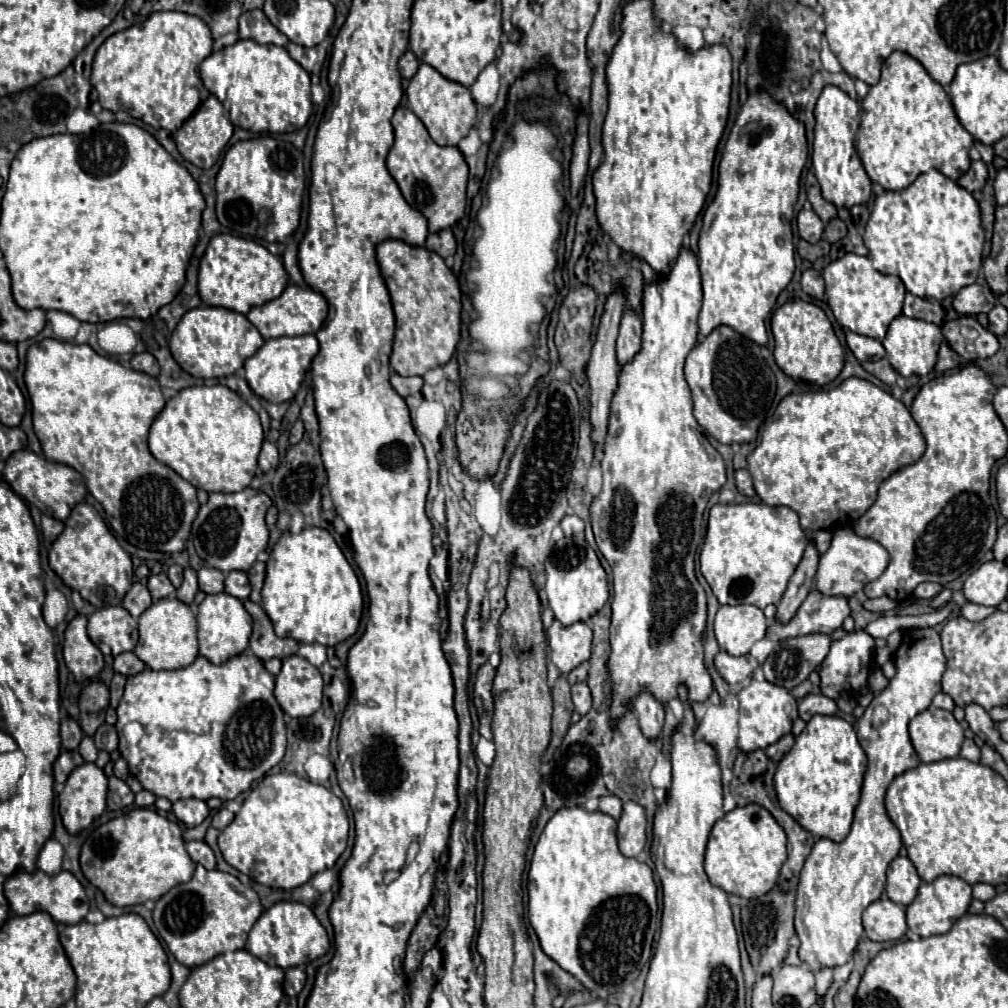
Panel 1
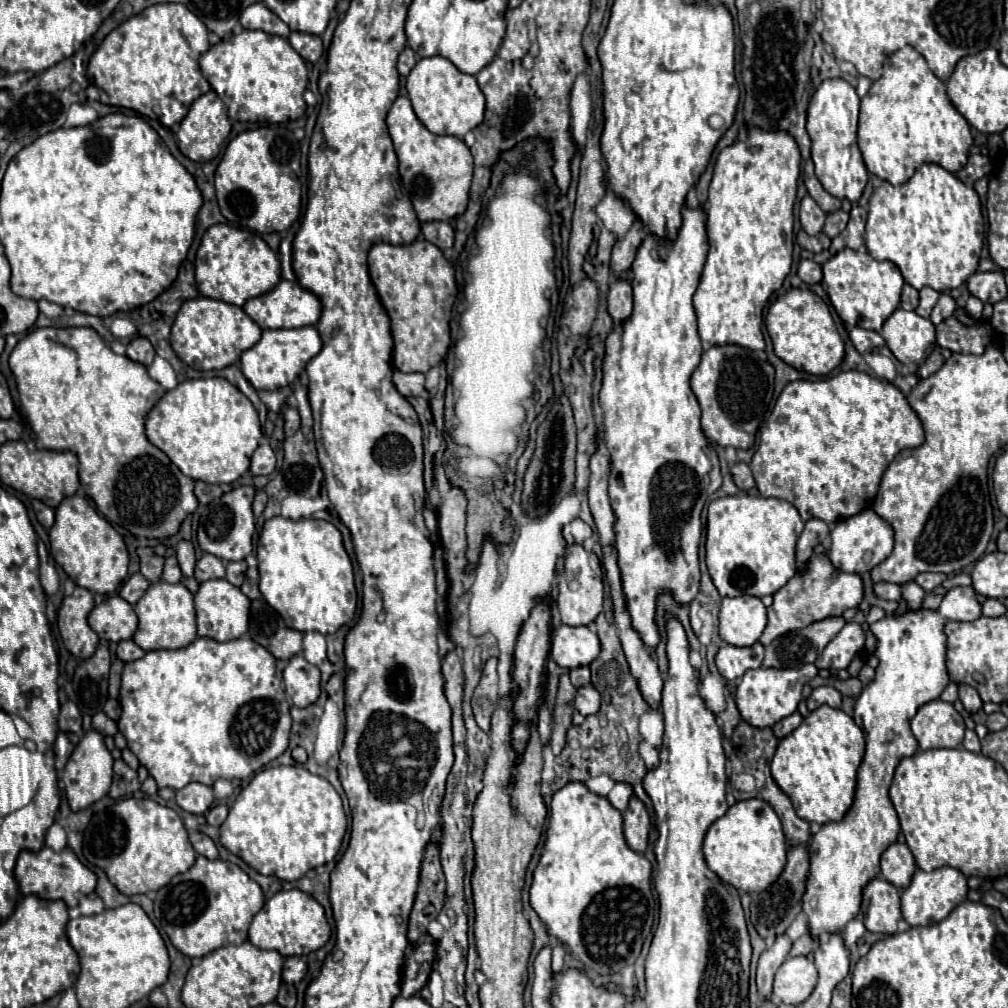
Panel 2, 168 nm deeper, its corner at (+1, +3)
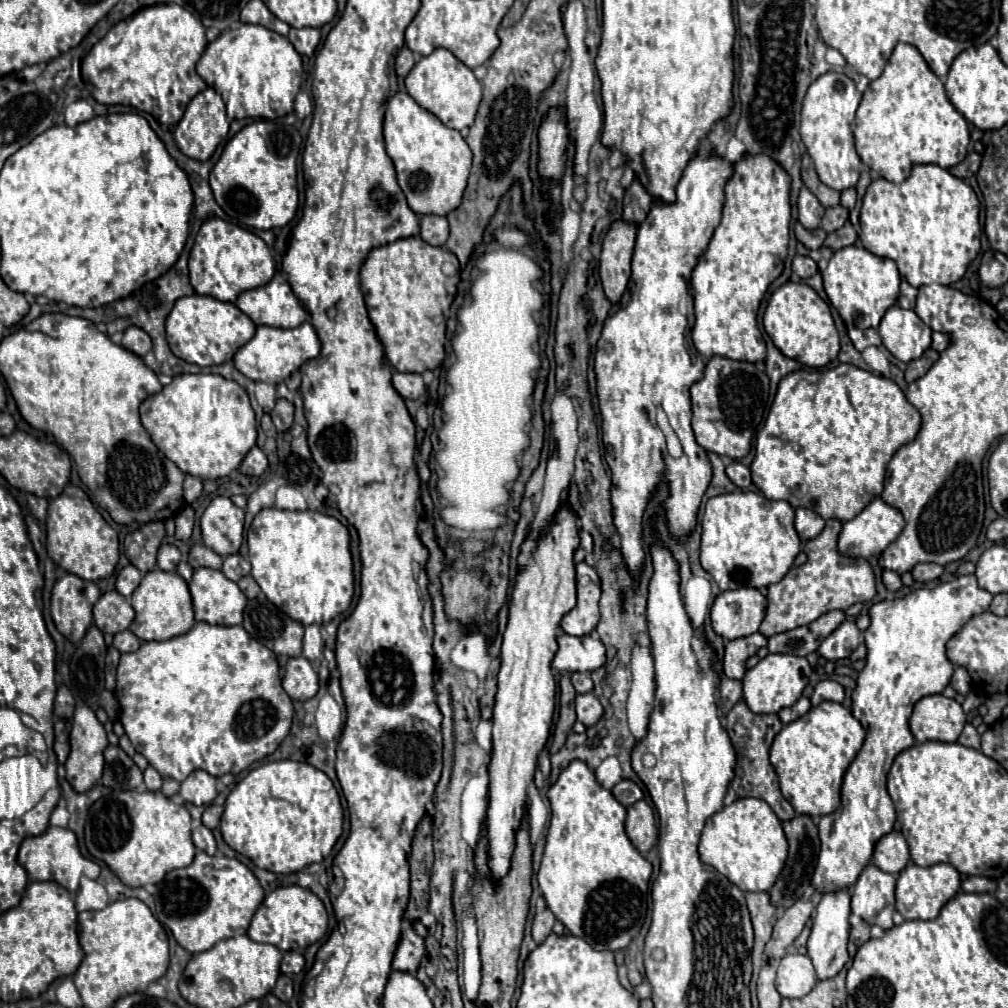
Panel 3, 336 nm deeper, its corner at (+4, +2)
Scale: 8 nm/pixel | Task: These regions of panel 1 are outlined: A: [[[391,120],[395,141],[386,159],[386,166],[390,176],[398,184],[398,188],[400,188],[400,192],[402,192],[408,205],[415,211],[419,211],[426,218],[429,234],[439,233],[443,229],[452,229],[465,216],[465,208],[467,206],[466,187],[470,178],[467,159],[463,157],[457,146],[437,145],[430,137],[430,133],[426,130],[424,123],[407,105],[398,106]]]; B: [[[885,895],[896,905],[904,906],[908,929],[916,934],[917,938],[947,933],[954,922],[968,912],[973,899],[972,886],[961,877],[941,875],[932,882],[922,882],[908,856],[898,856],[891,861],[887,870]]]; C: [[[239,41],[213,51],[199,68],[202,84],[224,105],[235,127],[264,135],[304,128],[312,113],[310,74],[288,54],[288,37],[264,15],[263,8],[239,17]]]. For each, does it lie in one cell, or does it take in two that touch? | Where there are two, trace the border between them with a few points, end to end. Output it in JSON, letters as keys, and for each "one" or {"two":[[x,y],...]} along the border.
{"A":"one","B":{"two":[[922,882],[914,898],[904,907]]},"C":{"two":[[239,39],[249,38],[260,44],[277,44],[285,48]]}}

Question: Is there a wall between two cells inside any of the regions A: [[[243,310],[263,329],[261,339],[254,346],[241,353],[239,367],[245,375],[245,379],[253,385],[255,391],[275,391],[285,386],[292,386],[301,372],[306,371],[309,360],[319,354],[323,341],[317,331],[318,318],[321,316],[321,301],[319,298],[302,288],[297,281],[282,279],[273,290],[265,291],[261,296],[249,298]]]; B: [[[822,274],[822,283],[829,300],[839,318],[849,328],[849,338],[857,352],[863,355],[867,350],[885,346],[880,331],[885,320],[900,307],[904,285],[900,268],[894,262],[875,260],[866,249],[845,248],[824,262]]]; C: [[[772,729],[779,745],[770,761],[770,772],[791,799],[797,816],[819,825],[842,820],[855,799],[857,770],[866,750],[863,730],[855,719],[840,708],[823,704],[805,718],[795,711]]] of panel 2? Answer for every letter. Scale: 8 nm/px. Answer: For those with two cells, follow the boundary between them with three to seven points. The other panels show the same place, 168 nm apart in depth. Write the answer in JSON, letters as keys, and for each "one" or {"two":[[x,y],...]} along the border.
{"A":{"two":[[315,326],[303,325],[301,327],[266,328],[263,330]]},"B":{"two":[[849,328],[859,326],[874,329],[879,333]]},"C":{"two":[[804,718],[798,726],[779,740]]}}

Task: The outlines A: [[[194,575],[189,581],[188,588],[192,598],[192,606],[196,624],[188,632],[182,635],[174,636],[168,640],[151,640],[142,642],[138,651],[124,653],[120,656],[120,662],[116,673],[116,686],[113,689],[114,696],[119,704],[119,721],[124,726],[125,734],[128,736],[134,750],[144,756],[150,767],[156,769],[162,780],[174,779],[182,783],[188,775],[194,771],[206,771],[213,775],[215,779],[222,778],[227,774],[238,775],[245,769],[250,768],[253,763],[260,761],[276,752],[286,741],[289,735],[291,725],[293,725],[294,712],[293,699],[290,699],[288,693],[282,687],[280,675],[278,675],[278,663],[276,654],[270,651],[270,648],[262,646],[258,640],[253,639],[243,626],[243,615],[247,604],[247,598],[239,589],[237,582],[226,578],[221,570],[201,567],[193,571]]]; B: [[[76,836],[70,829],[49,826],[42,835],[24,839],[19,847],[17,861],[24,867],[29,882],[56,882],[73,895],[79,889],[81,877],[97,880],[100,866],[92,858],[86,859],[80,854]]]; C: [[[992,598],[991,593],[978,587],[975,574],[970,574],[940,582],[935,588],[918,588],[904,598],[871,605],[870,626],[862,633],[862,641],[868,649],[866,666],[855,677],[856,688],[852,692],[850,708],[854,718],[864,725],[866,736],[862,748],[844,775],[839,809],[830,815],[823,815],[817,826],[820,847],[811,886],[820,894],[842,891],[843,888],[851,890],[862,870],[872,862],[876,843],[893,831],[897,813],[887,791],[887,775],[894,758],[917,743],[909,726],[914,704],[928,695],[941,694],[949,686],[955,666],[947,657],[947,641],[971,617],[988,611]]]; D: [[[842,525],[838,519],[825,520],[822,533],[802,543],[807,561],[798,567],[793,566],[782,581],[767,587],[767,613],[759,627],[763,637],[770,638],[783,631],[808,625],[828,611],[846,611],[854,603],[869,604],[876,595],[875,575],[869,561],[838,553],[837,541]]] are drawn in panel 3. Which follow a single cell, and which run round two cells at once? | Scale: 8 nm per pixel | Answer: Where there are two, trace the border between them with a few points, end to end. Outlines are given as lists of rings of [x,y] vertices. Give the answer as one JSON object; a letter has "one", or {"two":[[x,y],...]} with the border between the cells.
{"A":{"two":[[196,622],[228,624],[230,626],[236,623],[242,626]]},"B":"one","C":"one","D":"one"}

